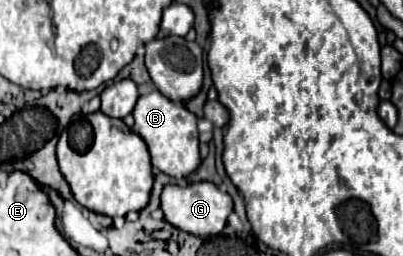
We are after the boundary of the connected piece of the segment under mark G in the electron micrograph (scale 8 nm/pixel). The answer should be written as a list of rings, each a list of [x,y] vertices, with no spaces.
[[[193,182],[187,186],[179,184],[165,184],[161,192],[161,210],[165,220],[189,234],[195,236],[215,236],[225,228],[227,216],[233,210],[233,200],[227,192],[221,192],[213,182]]]

